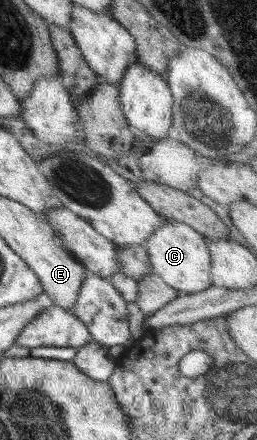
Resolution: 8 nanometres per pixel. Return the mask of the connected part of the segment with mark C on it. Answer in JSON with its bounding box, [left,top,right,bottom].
[144,217,211,294]

